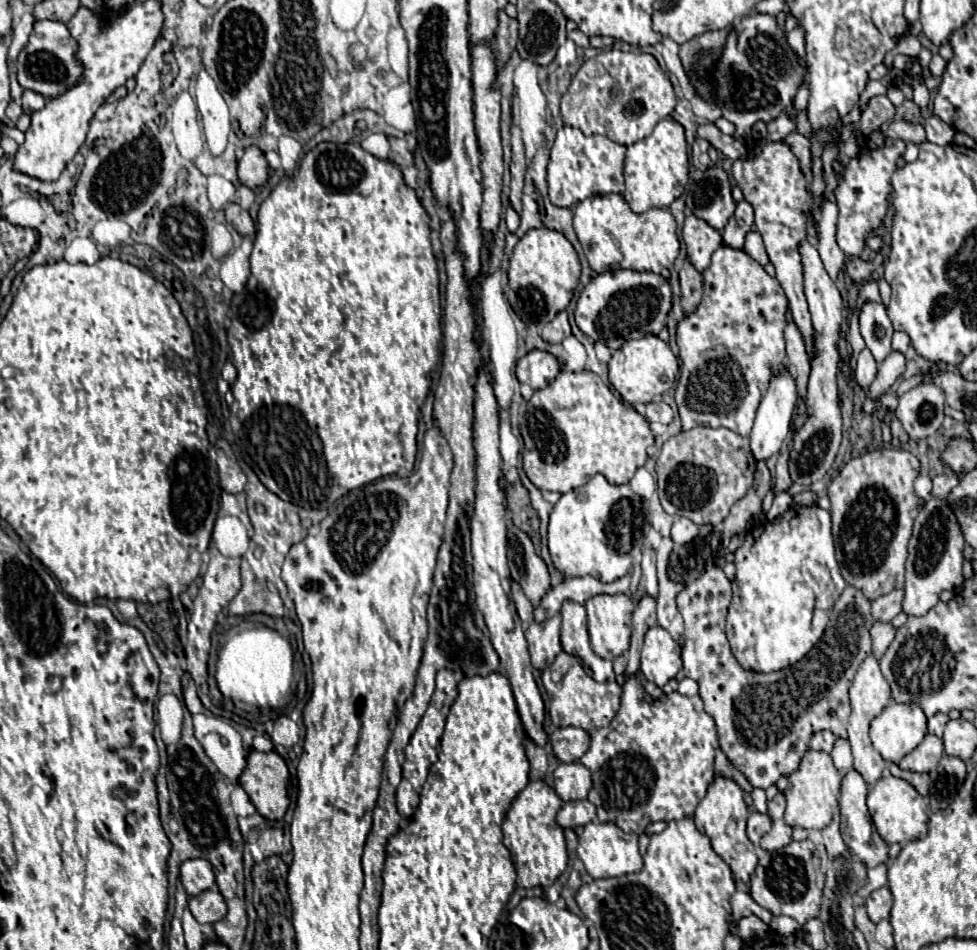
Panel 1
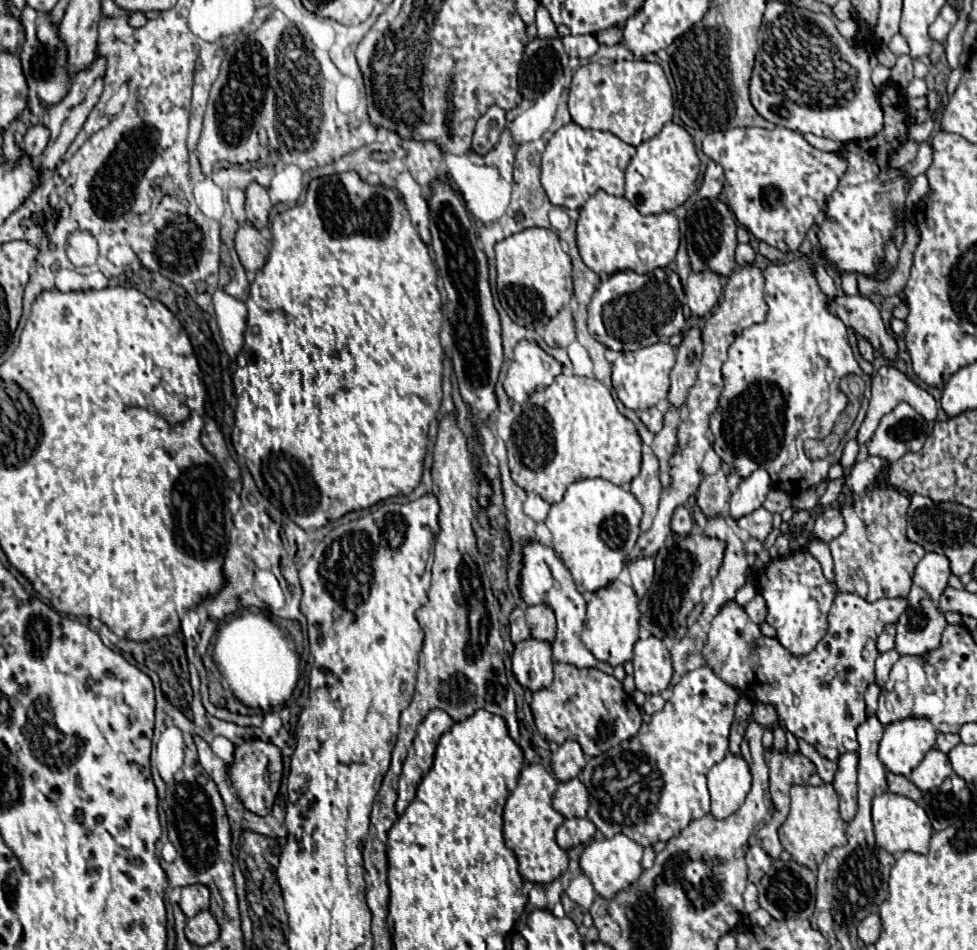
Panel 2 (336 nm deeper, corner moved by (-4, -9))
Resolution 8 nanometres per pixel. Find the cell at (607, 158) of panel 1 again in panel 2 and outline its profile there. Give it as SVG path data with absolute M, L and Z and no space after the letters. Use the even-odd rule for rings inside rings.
M576 123L560 127L542 153L542 187L552 205L580 209L596 191L624 195L624 171L634 147L606 131L582 129Z

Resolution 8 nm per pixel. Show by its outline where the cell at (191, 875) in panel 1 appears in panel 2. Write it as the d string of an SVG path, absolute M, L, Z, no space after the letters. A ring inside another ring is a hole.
M206 885L182 887L180 909L184 911L186 917L194 917L196 913L208 909L208 905L210 905L210 891L208 891Z

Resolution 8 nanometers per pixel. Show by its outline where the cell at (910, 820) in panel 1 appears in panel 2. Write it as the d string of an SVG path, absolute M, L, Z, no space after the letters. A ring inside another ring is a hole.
M882 793L872 801L872 821L874 821L874 833L876 843L884 847L888 853L900 853L900 851L914 851L914 853L928 853L928 843L932 835L932 825L926 815L926 811L914 803L912 799L896 793Z

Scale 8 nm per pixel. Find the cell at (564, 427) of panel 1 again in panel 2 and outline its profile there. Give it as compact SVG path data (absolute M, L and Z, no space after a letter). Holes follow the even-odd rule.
M558 375L552 385L544 387L542 391L534 393L526 403L522 403L522 413L512 425L512 431L512 439L508 441L512 479L526 493L536 493L548 503L558 503L564 497L568 485L578 479L602 477L616 485L626 485L640 471L642 439L634 423L616 409L610 389L598 379Z

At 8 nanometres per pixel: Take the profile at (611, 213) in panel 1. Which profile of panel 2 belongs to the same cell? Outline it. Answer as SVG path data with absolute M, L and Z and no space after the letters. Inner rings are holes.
M598 191L580 209L576 243L580 245L580 255L584 263L598 275L612 275L624 269L632 269L634 273L644 275L658 267L668 267L676 261L676 251L680 243L678 219L674 213L644 217L626 197L614 197Z

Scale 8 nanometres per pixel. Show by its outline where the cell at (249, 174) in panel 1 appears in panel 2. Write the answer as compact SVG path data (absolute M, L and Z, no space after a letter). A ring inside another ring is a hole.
M250 183L246 189L246 217L256 229L268 225L270 207L272 203L268 199L268 189L258 183Z

